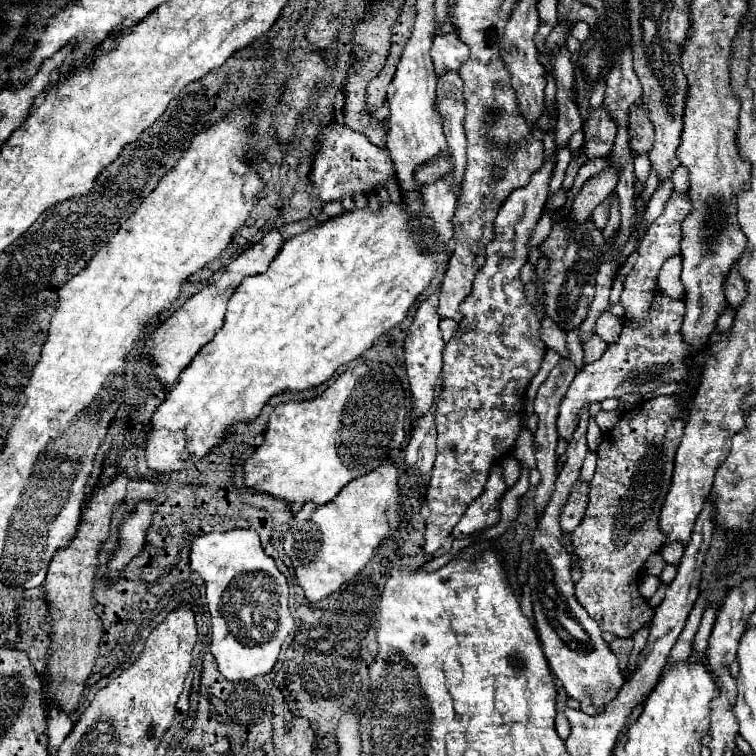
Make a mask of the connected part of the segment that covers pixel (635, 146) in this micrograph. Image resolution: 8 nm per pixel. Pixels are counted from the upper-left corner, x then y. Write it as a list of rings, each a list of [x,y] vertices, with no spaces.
[[[633,104],[629,112],[629,142],[633,156],[649,152],[653,146],[653,128],[647,118],[647,108],[643,104]]]

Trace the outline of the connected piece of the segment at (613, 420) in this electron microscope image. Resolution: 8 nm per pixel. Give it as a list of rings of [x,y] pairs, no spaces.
[[[613,410],[613,412],[599,412],[597,416],[595,416],[595,422],[597,422],[597,426],[603,430],[603,432],[607,432],[607,430],[611,430],[617,422],[619,422],[619,412],[617,410]]]

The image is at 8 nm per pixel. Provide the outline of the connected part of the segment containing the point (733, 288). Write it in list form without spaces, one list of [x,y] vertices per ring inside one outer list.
[[[737,268],[731,270],[731,274],[725,280],[725,296],[729,306],[733,308],[733,312],[737,312],[737,308],[743,304],[745,296],[747,296],[747,286],[745,280],[741,278],[741,274],[737,272]]]

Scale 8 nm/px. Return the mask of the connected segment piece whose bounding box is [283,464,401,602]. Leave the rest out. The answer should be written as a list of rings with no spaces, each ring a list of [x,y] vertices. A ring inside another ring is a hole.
[[[393,464],[379,466],[375,472],[351,480],[335,500],[323,506],[305,504],[293,518],[283,544],[307,602],[321,602],[359,574],[377,554],[383,540],[397,530],[401,522],[401,486],[397,478]]]

